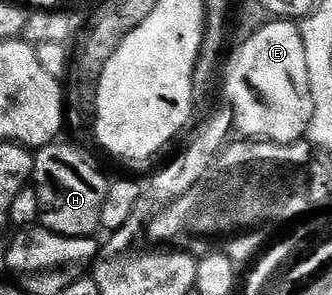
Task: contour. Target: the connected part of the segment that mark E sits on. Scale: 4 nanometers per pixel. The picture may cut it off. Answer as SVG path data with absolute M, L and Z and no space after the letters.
M270 19L263 27L259 27L259 31L255 31L255 35L251 35L247 40L240 42L233 53L233 58L228 61L223 69L223 77L225 73L225 93L233 100L233 109L231 108L231 116L236 132L242 138L256 139L259 141L274 141L275 143L291 143L292 141L300 141L309 132L309 124L311 123L311 115L313 114L313 96L311 95L311 79L307 75L307 51L303 47L303 39L301 38L300 28L292 20L277 21Z

